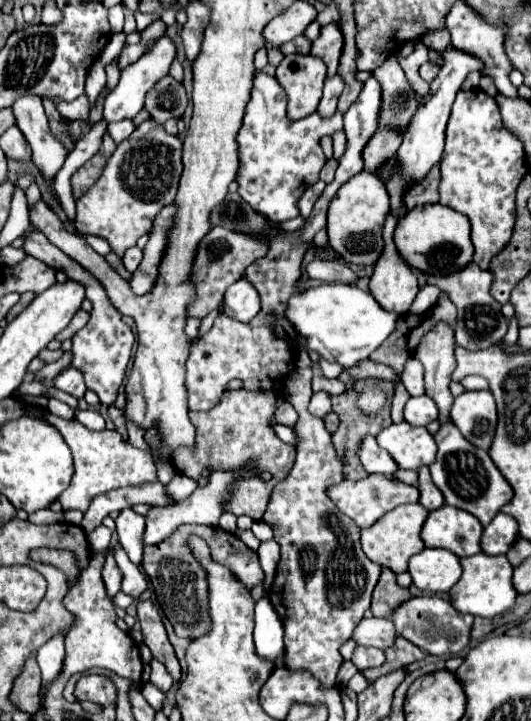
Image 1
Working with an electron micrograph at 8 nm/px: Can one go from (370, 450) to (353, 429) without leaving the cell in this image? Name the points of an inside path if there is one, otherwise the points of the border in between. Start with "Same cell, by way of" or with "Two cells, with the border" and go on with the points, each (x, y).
Two cells, with the border (369, 474), (362, 467), (360, 460), (357, 460), (357, 444), (360, 444), (361, 438), (364, 438), (367, 434), (372, 434), (373, 436), (376, 436)

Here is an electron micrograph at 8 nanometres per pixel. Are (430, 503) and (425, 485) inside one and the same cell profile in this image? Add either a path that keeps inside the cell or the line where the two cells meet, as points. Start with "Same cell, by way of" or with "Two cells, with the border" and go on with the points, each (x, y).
Same cell, by way of (427, 495)

